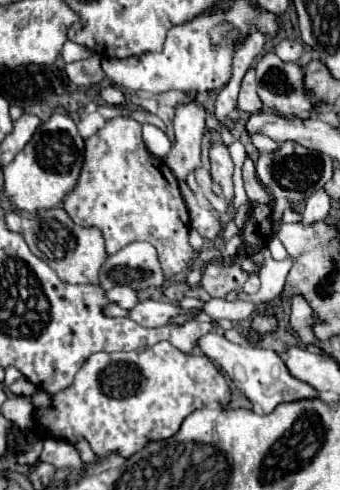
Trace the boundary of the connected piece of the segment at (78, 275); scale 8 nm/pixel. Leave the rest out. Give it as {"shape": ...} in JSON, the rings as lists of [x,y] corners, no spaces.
{"shape":[[[50,208],[34,216],[34,224],[22,232],[32,254],[44,260],[60,280],[68,284],[98,284],[98,270],[108,258],[98,228],[82,228],[70,220],[64,208]]]}

